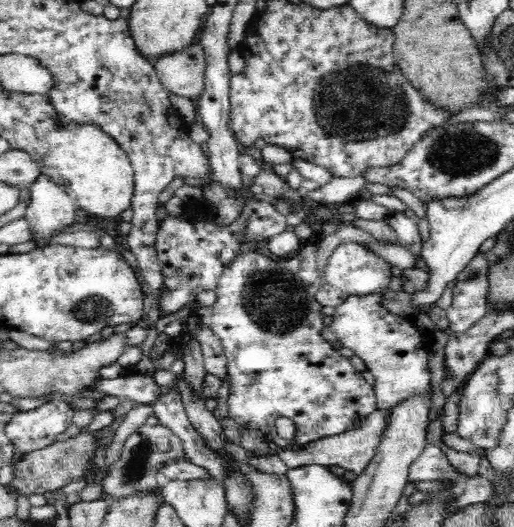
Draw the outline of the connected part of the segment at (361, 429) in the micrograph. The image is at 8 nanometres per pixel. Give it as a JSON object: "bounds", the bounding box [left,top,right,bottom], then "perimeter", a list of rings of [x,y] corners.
{"bounds":[278,409,388,475],"perimeter":[[[376,409],[356,426],[342,434],[335,434],[315,440],[304,445],[296,445],[297,450],[282,450],[278,448],[278,456],[289,468],[296,469],[308,464],[318,464],[322,467],[339,466],[347,470],[349,475],[358,475],[370,463],[382,440],[383,428],[386,427],[386,412],[388,409]]]}

